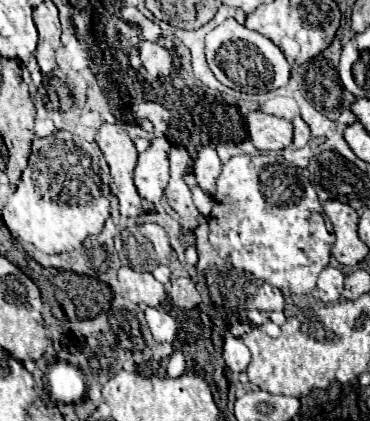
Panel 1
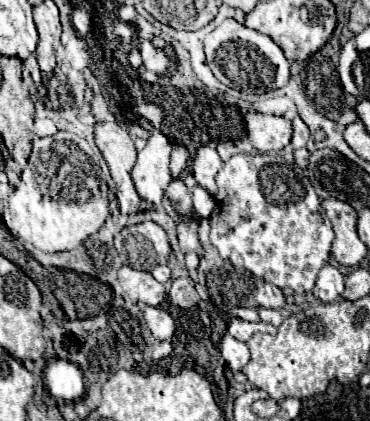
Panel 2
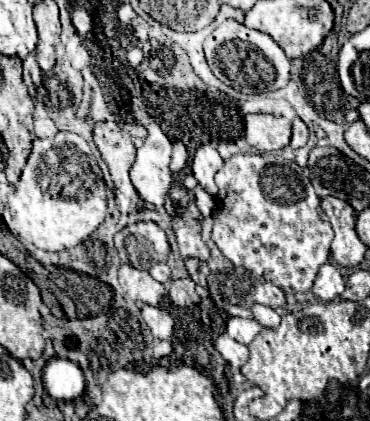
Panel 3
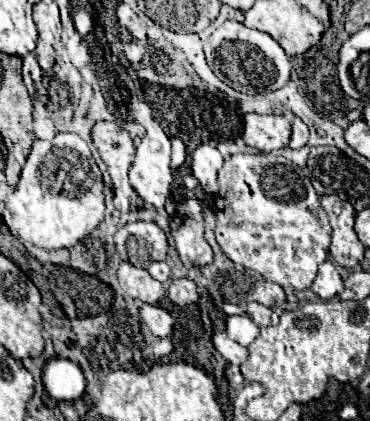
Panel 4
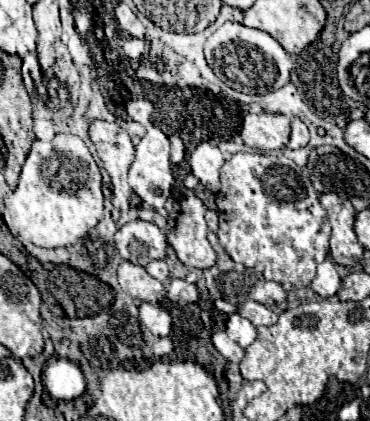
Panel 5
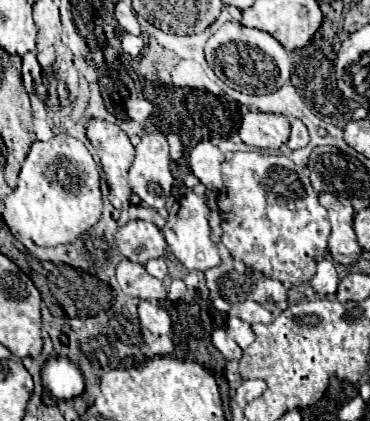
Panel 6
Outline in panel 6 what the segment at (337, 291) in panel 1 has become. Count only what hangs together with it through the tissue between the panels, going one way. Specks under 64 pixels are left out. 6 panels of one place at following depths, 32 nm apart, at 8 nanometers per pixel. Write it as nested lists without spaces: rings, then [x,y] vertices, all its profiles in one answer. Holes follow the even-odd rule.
[[[324,258],[320,264],[318,264],[318,272],[316,276],[310,280],[310,286],[322,294],[322,296],[330,296],[338,290],[338,274],[336,274],[336,268],[334,268],[334,262]]]

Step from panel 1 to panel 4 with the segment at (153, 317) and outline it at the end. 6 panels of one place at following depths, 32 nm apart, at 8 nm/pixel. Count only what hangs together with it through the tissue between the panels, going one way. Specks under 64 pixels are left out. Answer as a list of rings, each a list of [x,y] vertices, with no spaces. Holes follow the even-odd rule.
[[[144,304],[140,308],[140,316],[144,320],[144,324],[150,328],[150,332],[158,338],[168,338],[172,334],[172,326],[174,326],[174,320],[172,316],[160,308],[160,306],[152,306],[152,304]]]

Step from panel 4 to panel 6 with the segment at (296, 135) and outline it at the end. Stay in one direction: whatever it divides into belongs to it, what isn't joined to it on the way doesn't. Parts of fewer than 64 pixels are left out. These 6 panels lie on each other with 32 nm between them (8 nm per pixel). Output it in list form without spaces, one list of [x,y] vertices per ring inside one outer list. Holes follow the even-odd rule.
[[[292,118],[292,132],[290,132],[290,140],[288,140],[288,148],[290,150],[298,150],[298,148],[304,148],[308,144],[308,130],[306,126],[302,124],[302,120],[298,118]]]

